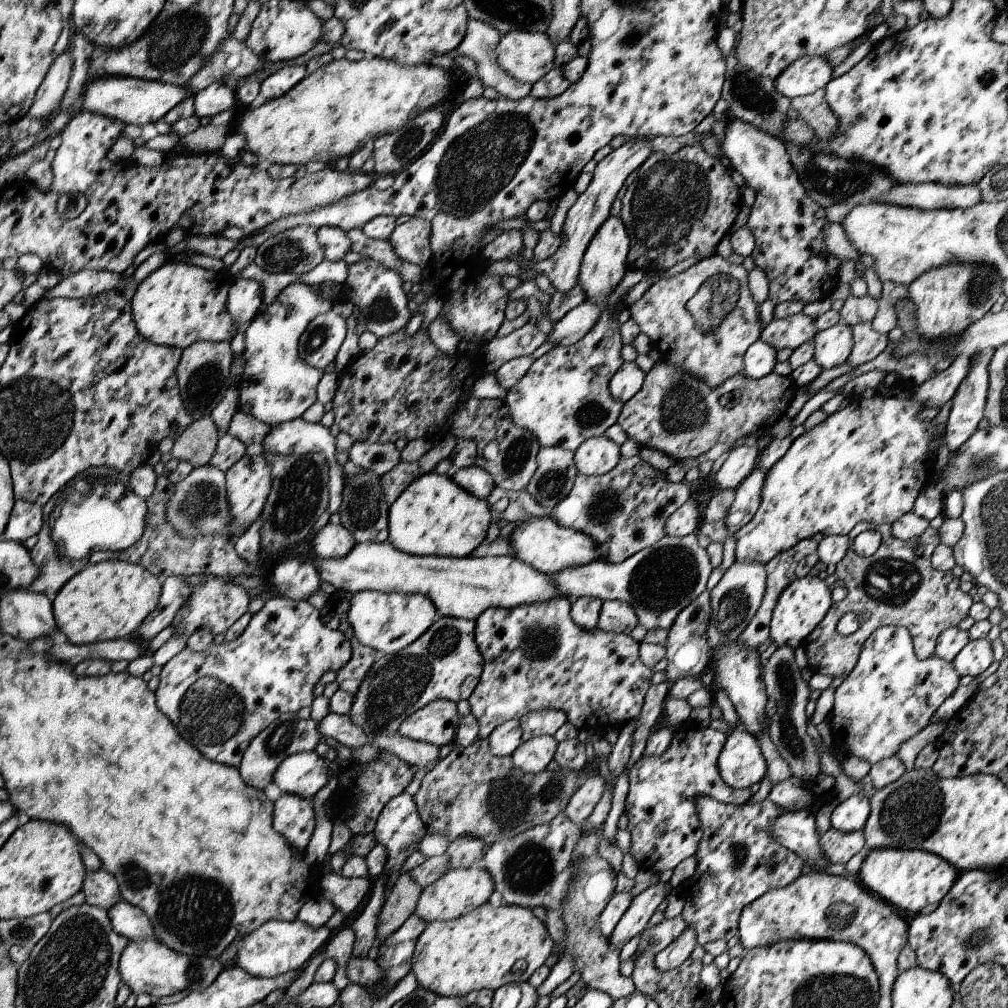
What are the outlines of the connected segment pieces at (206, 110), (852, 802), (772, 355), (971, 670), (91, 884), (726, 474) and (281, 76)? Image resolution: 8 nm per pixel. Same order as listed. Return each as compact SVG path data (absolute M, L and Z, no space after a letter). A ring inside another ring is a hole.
M223 81L215 82L199 90L194 94L195 114L202 118L212 118L220 112L226 112L230 108L239 108L236 104L236 89L228 86Z
M852 796L831 813L831 827L845 833L862 831L870 811L871 804L867 798Z
M758 339L744 355L742 372L754 380L765 377L774 370L778 362L776 352L777 350L772 345Z
M976 639L971 640L968 644L956 655L952 664L958 673L958 676L966 676L970 674L970 676L977 677L979 674L982 674L990 664L993 662L993 652L992 645L990 641L986 639Z
M103 868L94 872L87 871L82 892L85 894L86 903L107 911L120 900L119 882Z
M755 446L732 448L724 464L711 476L720 489L736 489L756 468L758 457L759 450Z
M304 65L289 66L273 72L261 82L259 102L278 98L286 94L293 86L296 86L307 75Z

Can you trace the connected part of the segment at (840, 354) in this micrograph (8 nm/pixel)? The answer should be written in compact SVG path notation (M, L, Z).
M838 322L829 329L816 333L813 359L823 370L842 366L853 349L853 328Z

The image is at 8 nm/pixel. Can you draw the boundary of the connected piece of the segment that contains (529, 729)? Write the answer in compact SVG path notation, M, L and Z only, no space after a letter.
M556 709L532 711L519 718L523 741L542 735L554 735L566 720L566 715Z

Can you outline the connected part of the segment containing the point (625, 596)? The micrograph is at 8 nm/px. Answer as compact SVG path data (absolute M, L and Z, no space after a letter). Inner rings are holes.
M698 533L683 537L664 535L652 546L639 550L620 564L592 561L577 567L563 568L559 573L548 573L551 582L571 600L594 597L601 601L621 600L629 604L646 630L669 628L677 614L706 591L712 572L710 557L697 541Z

